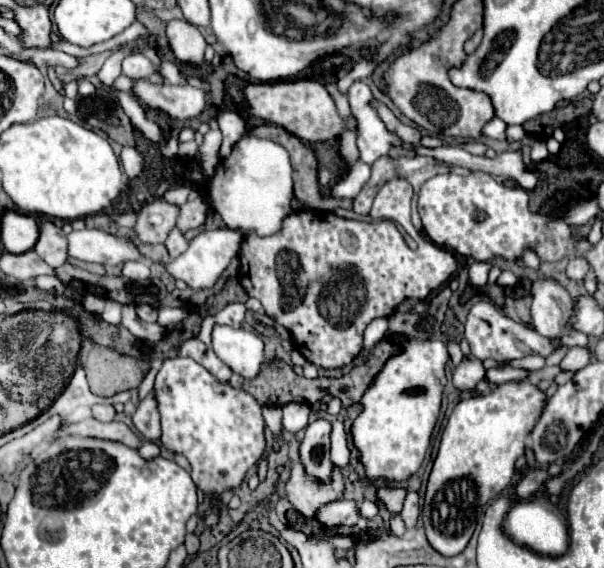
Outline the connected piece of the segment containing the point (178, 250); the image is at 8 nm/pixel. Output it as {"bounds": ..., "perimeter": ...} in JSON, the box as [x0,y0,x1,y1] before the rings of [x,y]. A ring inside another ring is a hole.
{"bounds":[166,228,188,258],"perimeter":[[[172,228],[172,232],[166,238],[166,248],[168,248],[170,256],[176,258],[178,254],[182,254],[186,250],[186,246],[188,246],[188,240],[184,238],[184,234],[178,228]]]}

